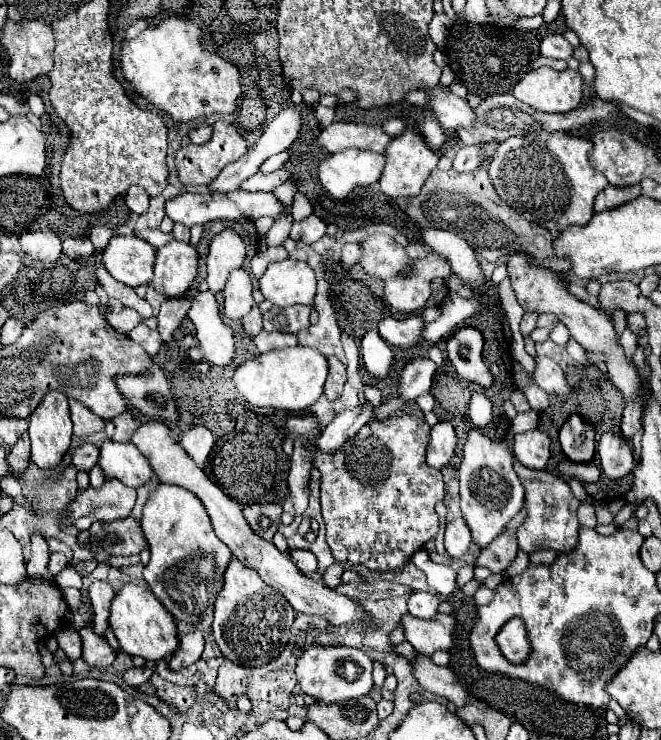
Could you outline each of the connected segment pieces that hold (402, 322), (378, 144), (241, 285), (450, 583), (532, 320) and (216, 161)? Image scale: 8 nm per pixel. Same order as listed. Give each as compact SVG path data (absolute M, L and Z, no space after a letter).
M388 316L380 322L378 332L388 344L408 348L408 346L414 346L420 340L422 326L424 326L424 322L418 316L408 316L408 318Z
M336 122L322 130L318 136L318 146L328 152L342 152L348 148L368 148L384 152L392 136L382 130L382 126L354 124L354 122Z
M236 268L230 272L224 286L224 314L230 320L240 320L252 308L252 282L244 268Z
M422 548L420 552L416 552L416 556L410 558L412 564L416 564L428 578L428 586L442 596L450 596L454 592L456 586L456 572L446 566L446 564L434 564L428 558L428 552Z
M524 312L522 316L522 322L520 322L520 330L522 330L522 336L528 336L532 328L536 328L536 318L538 314L536 312Z
M218 120L214 124L214 134L210 138L210 142L202 144L202 146L196 146L196 144L190 144L190 146L182 146L176 154L176 168L178 168L178 176L180 176L180 182L184 186L204 186L204 184L210 184L218 174L220 170L230 164L230 162L236 162L242 154L244 154L246 148L246 142L244 138L238 134L238 130L224 122L224 120Z

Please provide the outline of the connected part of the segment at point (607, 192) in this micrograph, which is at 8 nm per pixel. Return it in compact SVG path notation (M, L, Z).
M640 184L624 186L624 188L618 188L618 186L606 186L606 188L596 196L594 210L596 210L596 212L602 212L602 210L608 210L608 208L620 206L620 204L632 200L632 198L638 198L640 192L642 192Z

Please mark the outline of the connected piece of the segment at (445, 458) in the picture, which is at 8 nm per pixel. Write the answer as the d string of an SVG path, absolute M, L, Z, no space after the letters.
M438 422L430 434L430 444L426 450L426 464L436 468L436 470L442 470L450 462L450 458L454 456L456 440L458 438L454 434L452 424L450 422Z

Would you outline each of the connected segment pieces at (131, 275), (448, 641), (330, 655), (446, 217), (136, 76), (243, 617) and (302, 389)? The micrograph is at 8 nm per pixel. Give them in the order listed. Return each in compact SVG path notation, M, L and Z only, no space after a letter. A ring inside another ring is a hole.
M112 236L102 254L102 264L118 282L140 286L152 280L154 246L138 236Z
M406 614L400 620L406 640L420 650L420 654L432 656L436 650L450 650L454 644L454 618L450 614L436 614L434 618L414 618Z
M312 644L310 648L306 648L296 662L296 678L306 696L320 700L324 704L338 702L344 698L364 696L374 686L370 656L358 648L350 648L344 644L336 644L336 646Z
M434 168L418 196L398 198L396 202L416 224L460 234L474 248L474 252L488 262L496 262L498 258L506 258L516 252L524 252L532 258L554 258L550 232L534 222L528 222L522 214L516 214L516 210L512 210L496 194L484 168L468 174L460 174L452 168Z
M168 16L158 26L144 28L134 40L122 42L120 70L152 106L172 116L176 124L186 124L210 114L232 114L238 106L240 84L236 66L216 52L202 48L202 30L192 18Z
M234 558L224 574L224 588L214 604L212 636L222 656L240 666L264 666L286 648L292 622L294 610L290 602L272 590L272 586L264 584L256 570Z
M308 346L282 348L260 354L252 360L240 364L234 372L234 384L244 400L254 406L270 406L276 410L302 412L310 408L320 396L324 388L324 380L328 376L328 360L320 350L312 350Z

